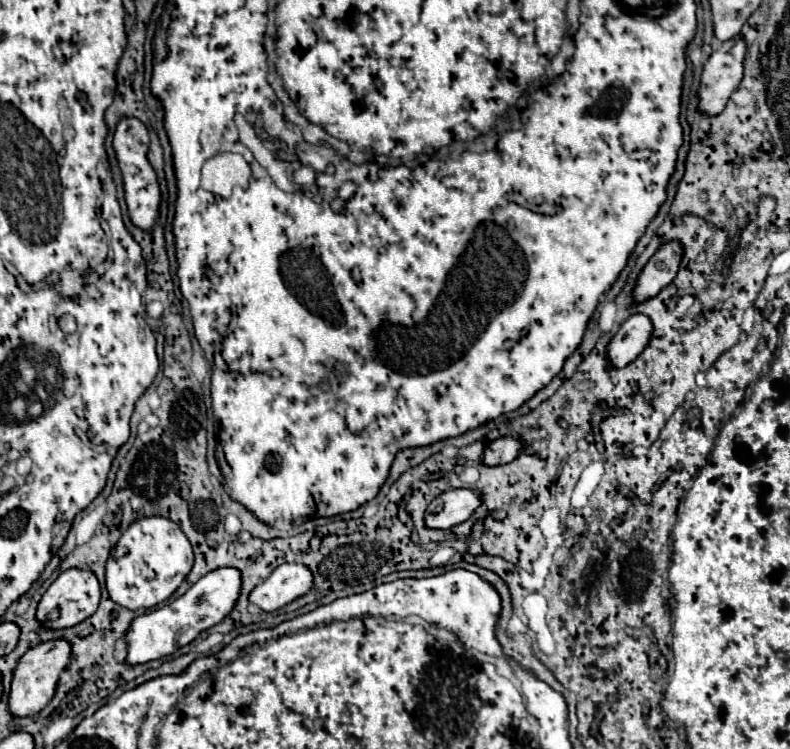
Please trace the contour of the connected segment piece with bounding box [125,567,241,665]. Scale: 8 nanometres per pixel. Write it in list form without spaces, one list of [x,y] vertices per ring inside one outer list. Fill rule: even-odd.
[[[221,567],[205,577],[201,577],[195,585],[189,587],[189,591],[171,603],[157,607],[149,613],[143,613],[135,617],[129,625],[129,631],[125,633],[125,645],[127,645],[127,665],[141,665],[147,661],[163,659],[177,651],[179,647],[189,645],[201,631],[217,625],[235,605],[241,589],[239,571],[233,567]]]

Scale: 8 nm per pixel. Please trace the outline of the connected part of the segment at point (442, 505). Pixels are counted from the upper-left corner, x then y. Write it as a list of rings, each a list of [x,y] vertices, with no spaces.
[[[471,489],[445,491],[427,507],[425,525],[429,529],[451,529],[469,519],[479,503],[479,495]]]

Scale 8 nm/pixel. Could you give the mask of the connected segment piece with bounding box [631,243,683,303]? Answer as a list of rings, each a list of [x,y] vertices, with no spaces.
[[[665,243],[643,267],[641,275],[637,277],[637,283],[631,291],[633,303],[643,303],[651,297],[655,297],[663,287],[667,287],[679,269],[683,249],[679,243]]]

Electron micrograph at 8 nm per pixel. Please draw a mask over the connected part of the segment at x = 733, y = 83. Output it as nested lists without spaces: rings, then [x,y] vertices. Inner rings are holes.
[[[733,37],[721,43],[719,49],[711,53],[707,63],[703,65],[701,83],[699,83],[699,111],[709,117],[719,115],[731,93],[737,89],[743,77],[743,57],[745,43],[741,37]]]

